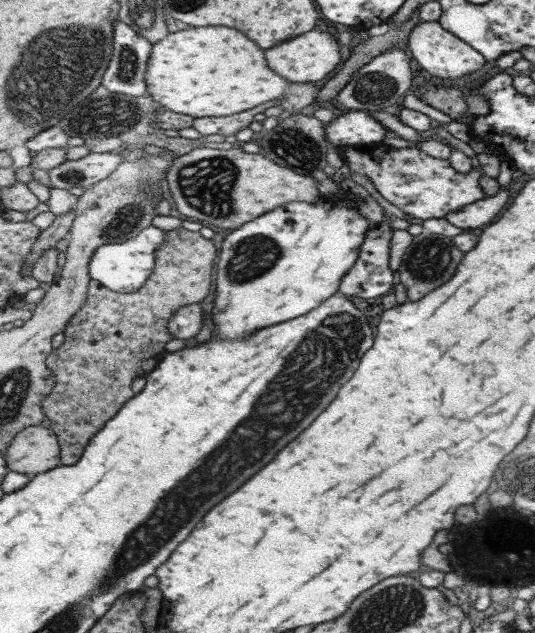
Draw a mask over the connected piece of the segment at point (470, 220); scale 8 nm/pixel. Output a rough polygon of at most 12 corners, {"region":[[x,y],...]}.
{"region":[[508,189],[447,212],[443,218],[463,230],[492,220]]}

